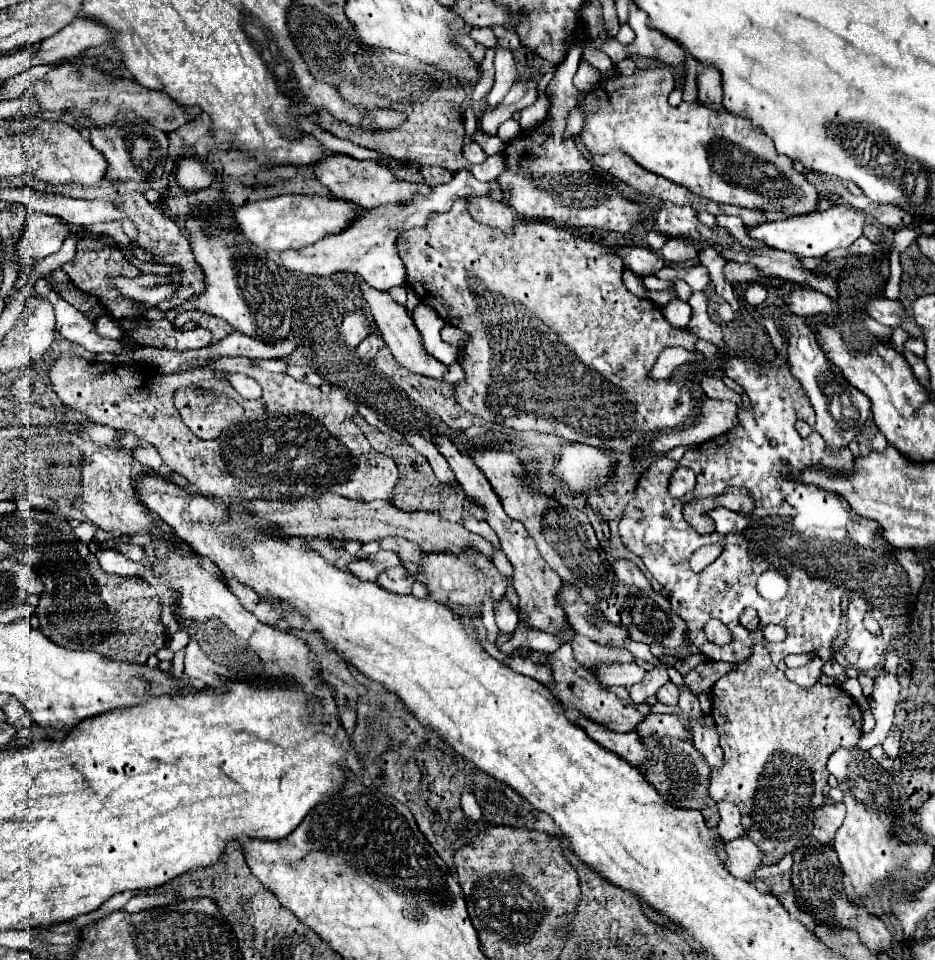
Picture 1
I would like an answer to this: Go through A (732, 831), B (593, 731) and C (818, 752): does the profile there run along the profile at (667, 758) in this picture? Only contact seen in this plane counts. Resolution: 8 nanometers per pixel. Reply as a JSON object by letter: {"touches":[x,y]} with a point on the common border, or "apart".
{"A":{"touches":[719,816]},"B":{"touches":[647,753]},"C":{"touches":[708,787]}}

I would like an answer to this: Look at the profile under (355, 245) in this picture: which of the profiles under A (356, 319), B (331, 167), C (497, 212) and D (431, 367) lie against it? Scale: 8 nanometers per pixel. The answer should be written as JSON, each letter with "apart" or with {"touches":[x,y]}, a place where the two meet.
{"A":"apart","B":{"touches":[400,201]},"C":{"touches":[480,195]},"D":{"touches":[370,284]}}

